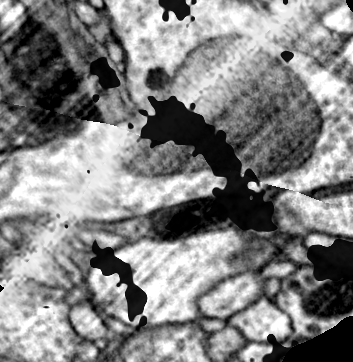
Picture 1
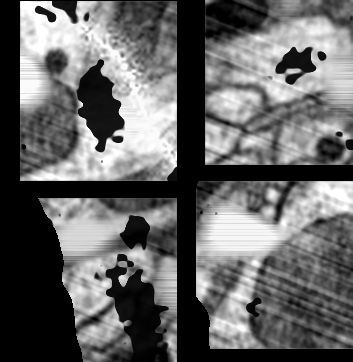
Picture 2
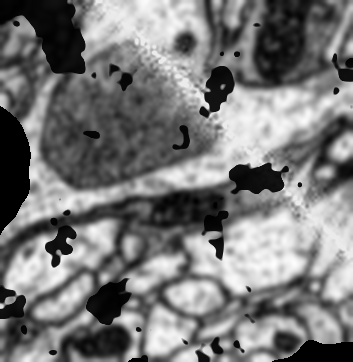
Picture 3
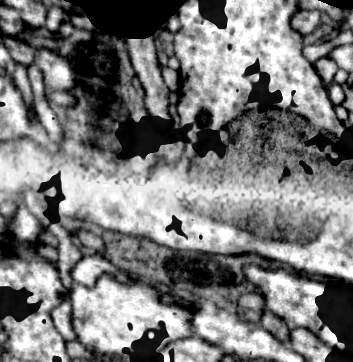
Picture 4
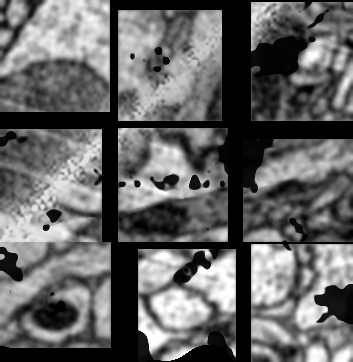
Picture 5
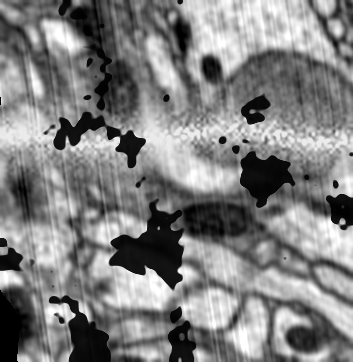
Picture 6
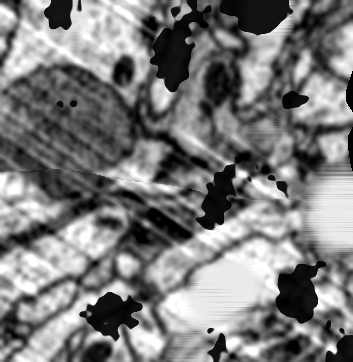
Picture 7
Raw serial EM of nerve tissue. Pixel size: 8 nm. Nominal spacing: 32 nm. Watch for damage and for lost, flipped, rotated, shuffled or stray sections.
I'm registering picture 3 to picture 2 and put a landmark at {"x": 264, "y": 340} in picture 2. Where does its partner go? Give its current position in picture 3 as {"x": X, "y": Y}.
{"x": 53, "y": 166}

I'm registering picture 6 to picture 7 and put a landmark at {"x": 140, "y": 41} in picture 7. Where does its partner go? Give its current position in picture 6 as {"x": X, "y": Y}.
{"x": 192, "y": 41}

